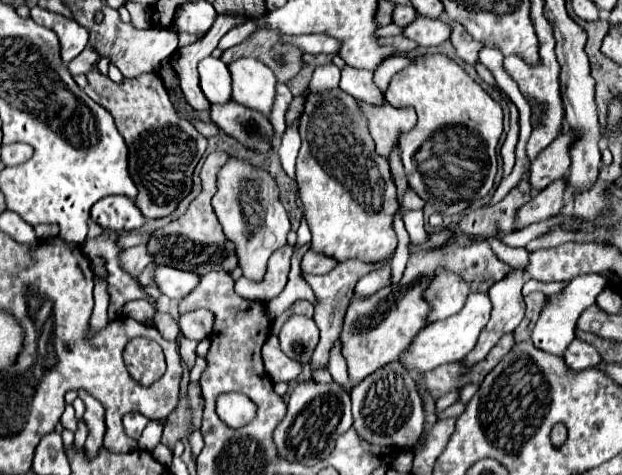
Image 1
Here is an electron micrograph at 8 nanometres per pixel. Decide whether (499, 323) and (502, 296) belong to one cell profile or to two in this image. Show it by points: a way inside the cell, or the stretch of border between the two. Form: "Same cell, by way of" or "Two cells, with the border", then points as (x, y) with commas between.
Same cell, by way of (497, 321)

